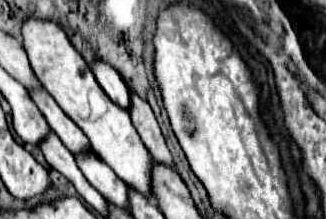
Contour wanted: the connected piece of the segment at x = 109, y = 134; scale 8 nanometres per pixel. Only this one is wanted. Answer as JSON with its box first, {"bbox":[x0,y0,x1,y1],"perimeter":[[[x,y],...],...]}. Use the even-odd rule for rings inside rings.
{"bbox":[21,17,155,203],"perimeter":[[[27,17],[21,25],[21,37],[23,37],[23,47],[27,51],[31,69],[35,71],[35,77],[47,89],[47,93],[57,101],[57,105],[65,111],[65,115],[71,117],[79,125],[79,129],[87,135],[93,151],[119,175],[119,179],[123,179],[129,187],[137,189],[139,193],[149,197],[151,203],[155,203],[155,197],[151,193],[149,151],[139,139],[129,119],[129,113],[123,107],[115,105],[103,93],[99,83],[95,83],[91,67],[71,45],[71,41],[67,39],[67,33],[53,21]]]}

